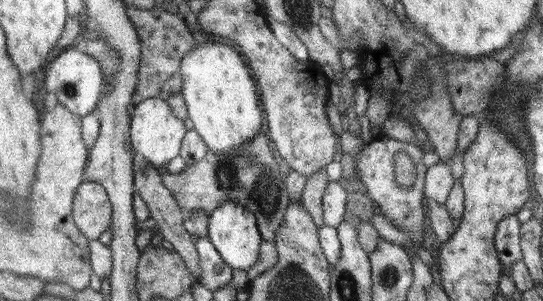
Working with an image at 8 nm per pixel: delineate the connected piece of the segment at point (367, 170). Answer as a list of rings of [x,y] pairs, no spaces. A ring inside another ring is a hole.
[[[380,134],[378,137],[374,137],[369,144],[364,145],[356,165],[356,171],[364,185],[363,189],[373,199],[378,210],[392,225],[396,225],[396,229],[404,231],[418,245],[422,245],[422,237],[424,237],[425,215],[422,199],[425,195],[424,184],[427,167],[422,161],[423,153],[424,149],[420,145],[402,143],[402,141],[396,141],[396,139]],[[399,151],[408,154],[416,166],[416,179],[412,187],[408,189],[403,188],[395,176],[394,160]]]

